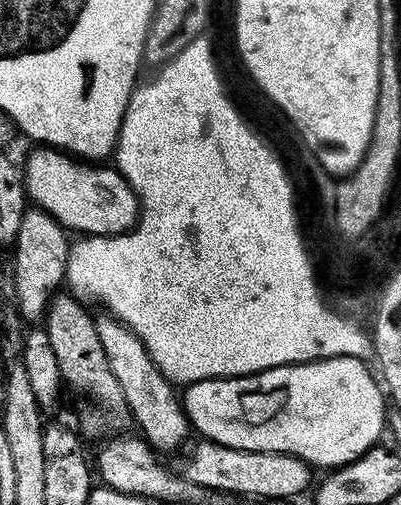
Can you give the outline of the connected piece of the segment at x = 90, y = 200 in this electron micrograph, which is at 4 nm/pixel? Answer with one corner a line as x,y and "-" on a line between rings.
39,146
22,165
28,201
47,212
64,228
88,236
123,236
139,220
139,199
129,182
114,167
88,166
68,153

